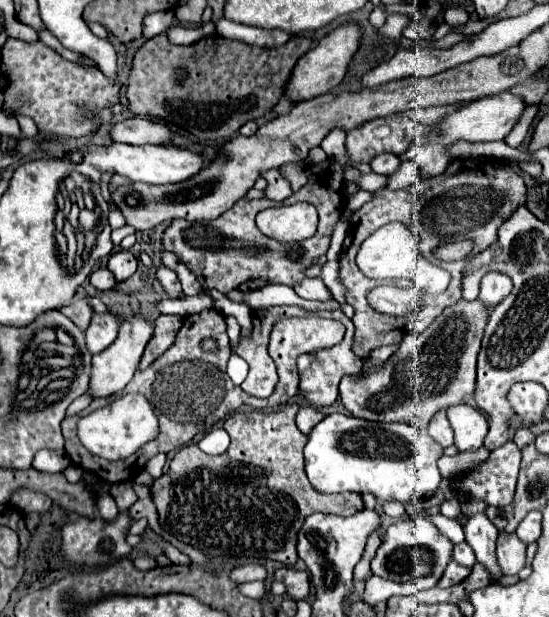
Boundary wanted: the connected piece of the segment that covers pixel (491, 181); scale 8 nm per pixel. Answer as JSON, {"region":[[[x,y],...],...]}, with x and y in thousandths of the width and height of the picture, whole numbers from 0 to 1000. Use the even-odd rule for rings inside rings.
{"region":[[[823,259],[823,263],[816,266],[816,272],[809,276],[809,282],[801,282],[801,285],[776,288],[776,292],[765,288],[758,298],[750,298],[750,301],[743,301],[743,305],[736,305],[736,308],[710,308],[707,301],[699,301],[699,305],[692,305],[689,311],[681,311],[681,321],[678,321],[674,327],[667,327],[652,344],[641,347],[634,386],[627,389],[623,408],[619,408],[619,415],[616,415],[616,425],[619,425],[616,451],[619,451],[619,457],[623,457],[627,467],[630,467],[630,489],[641,493],[641,496],[648,499],[648,512],[645,512],[645,525],[648,525],[648,558],[645,558],[645,571],[648,571],[659,583],[667,583],[667,580],[674,580],[674,571],[678,571],[681,564],[699,561],[699,558],[725,558],[729,545],[736,545],[740,538],[743,538],[743,541],[747,541],[747,538],[769,538],[772,532],[780,532],[780,528],[787,525],[787,519],[791,519],[794,512],[801,512],[801,506],[805,506],[809,499],[831,493],[831,489],[842,483],[842,480],[838,480],[838,464],[842,464],[842,431],[845,431],[845,421],[834,421],[834,425],[805,425],[805,434],[816,438],[820,447],[823,447],[820,464],[816,464],[801,480],[780,480],[791,478],[781,475],[776,475],[778,480],[770,480],[770,489],[772,494],[776,493],[776,499],[770,496],[769,502],[765,502],[765,509],[754,512],[750,528],[747,528],[747,522],[743,522],[740,512],[732,512],[732,515],[714,515],[714,512],[696,512],[696,509],[681,506],[681,502],[674,499],[670,486],[667,486],[667,476],[670,476],[670,470],[678,470],[681,464],[699,460],[699,457],[674,454],[674,451],[667,451],[667,447],[659,447],[659,441],[656,441],[652,431],[648,431],[648,408],[652,408],[656,395],[659,395],[678,376],[685,376],[689,366],[699,366],[699,363],[707,363],[707,360],[732,360],[732,363],[740,363],[740,366],[754,376],[758,402],[776,405],[776,418],[780,418],[780,421],[794,421],[794,418],[791,418],[791,405],[794,405],[798,399],[809,399],[809,395],[820,395],[820,392],[831,392],[831,389],[845,389],[845,386],[856,386],[856,389],[860,389],[860,395],[863,395],[860,412],[871,412],[871,408],[878,408],[882,402],[889,402],[896,392],[903,392],[903,373],[911,370],[911,363],[914,363],[922,353],[929,353],[929,347],[933,347],[947,331],[954,331],[954,327],[958,327],[958,298],[954,298],[954,292],[951,292],[947,285],[936,285],[936,276],[933,276],[925,266],[911,266],[911,263],[903,263],[903,269],[900,269],[900,266],[893,266],[893,263]]]}

